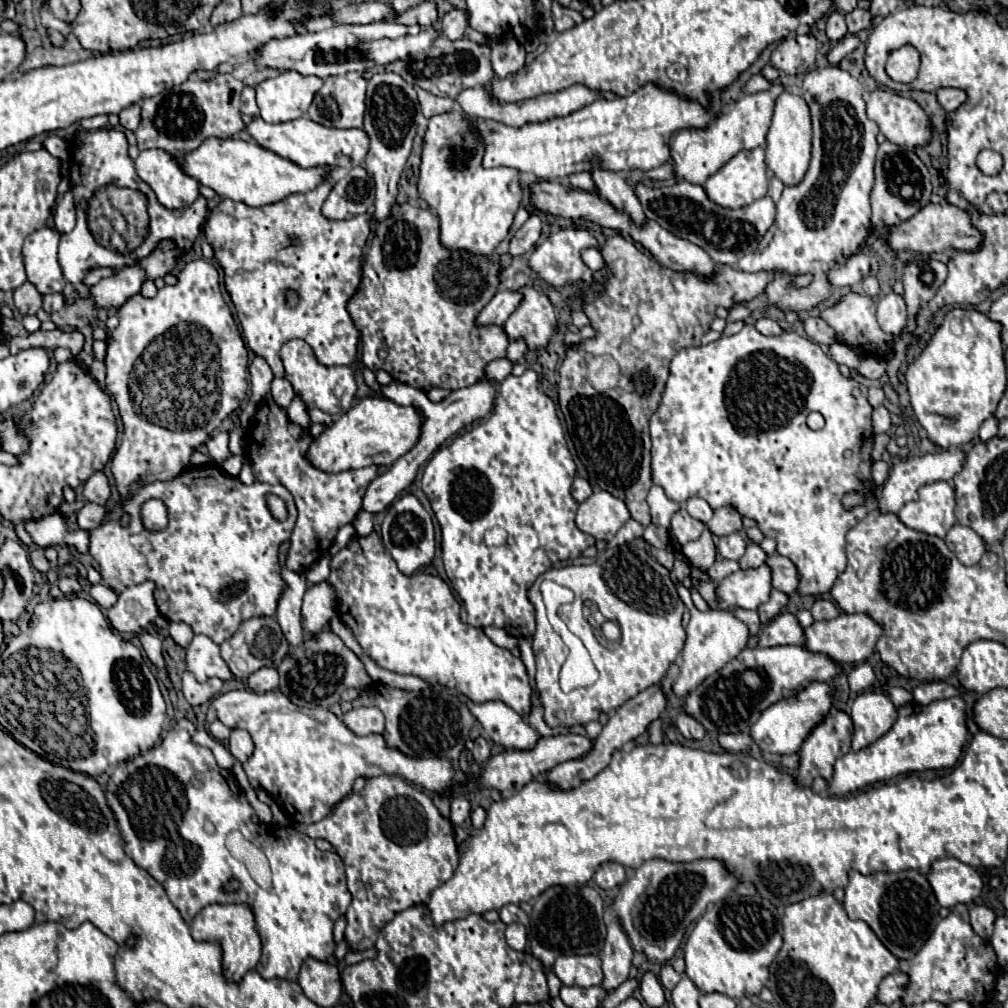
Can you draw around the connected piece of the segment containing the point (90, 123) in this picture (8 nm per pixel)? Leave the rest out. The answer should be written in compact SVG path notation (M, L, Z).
M92 116L92 118L84 118L82 122L80 122L80 126L84 128L84 130L100 130L100 128L104 128L108 124L108 116Z

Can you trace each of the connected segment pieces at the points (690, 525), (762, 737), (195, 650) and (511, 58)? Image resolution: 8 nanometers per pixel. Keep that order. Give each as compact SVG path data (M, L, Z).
M680 508L674 516L672 516L672 534L676 536L676 540L680 544L686 544L690 540L696 540L704 530L704 524L692 516L688 516L688 512L684 508Z
M824 682L810 684L796 696L778 700L770 708L766 708L760 714L760 720L750 728L750 736L766 752L794 754L804 742L804 738L810 734L810 730L816 726L816 722L820 722L830 712L830 708L832 708L832 688Z
M194 636L186 648L186 668L196 676L196 680L204 682L212 676L222 680L230 680L232 672L226 662L220 658L220 648L208 636Z
M488 40L488 44L492 48L492 68L498 78L506 78L524 66L526 52L516 40Z

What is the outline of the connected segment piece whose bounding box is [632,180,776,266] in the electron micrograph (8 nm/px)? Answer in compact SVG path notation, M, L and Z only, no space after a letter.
M686 180L662 188L636 184L636 188L632 190L636 192L636 198L640 200L648 220L656 220L664 230L672 232L674 236L680 236L700 246L710 254L710 258L716 264L734 266L740 260L740 256L754 252L758 240L766 234L776 216L776 206L770 196L764 196L748 206L732 210L714 204L710 198L706 198L708 194L704 192L702 186L688 184Z

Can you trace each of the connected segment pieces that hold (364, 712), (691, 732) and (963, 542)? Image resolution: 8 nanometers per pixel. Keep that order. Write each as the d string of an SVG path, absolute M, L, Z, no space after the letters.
M352 708L342 716L342 722L358 736L384 732L384 714L378 708Z
M682 712L677 718L676 726L686 739L699 741L705 736L703 726L692 716L684 712Z
M954 524L950 528L950 532L946 534L944 542L958 556L958 560L962 564L966 564L966 566L976 564L982 558L982 554L984 554L982 538L972 528L962 526L962 524Z

